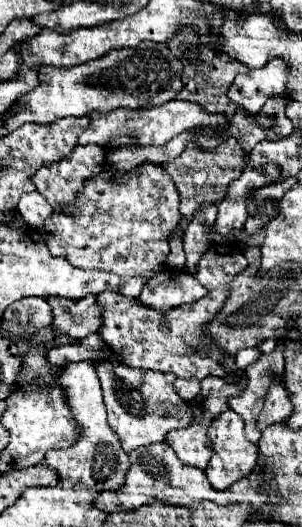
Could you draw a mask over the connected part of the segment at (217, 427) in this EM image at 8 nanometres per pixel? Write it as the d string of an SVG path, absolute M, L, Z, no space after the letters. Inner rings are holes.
M227 410L223 414L219 414L209 430L207 430L207 436L211 440L211 448L213 448L213 456L209 460L209 466L205 468L207 472L207 478L211 482L213 488L217 490L227 490L231 484L235 484L237 480L241 480L243 476L247 476L253 468L255 468L255 462L257 462L257 446L251 444L247 438L245 438L245 432L243 432L243 420L241 416L237 416L233 410Z

